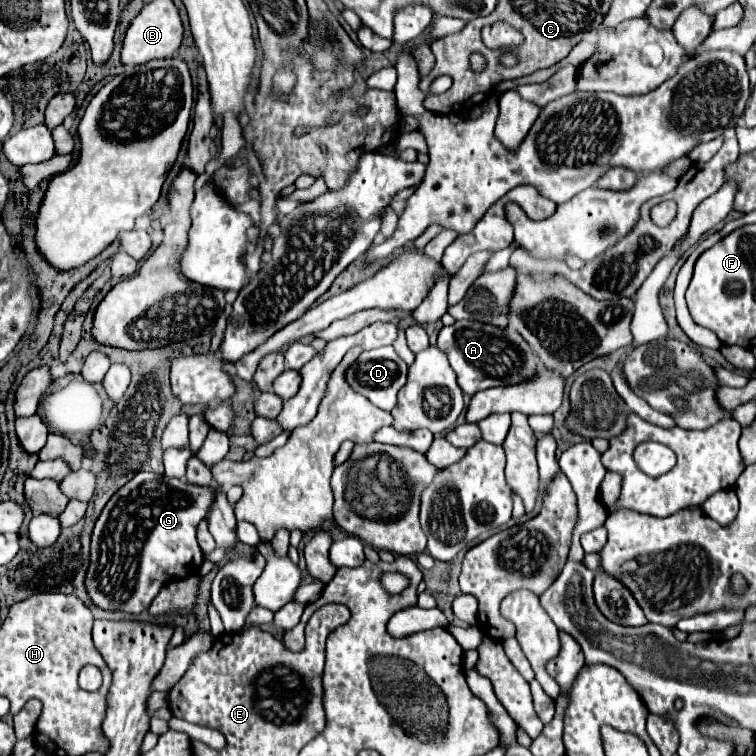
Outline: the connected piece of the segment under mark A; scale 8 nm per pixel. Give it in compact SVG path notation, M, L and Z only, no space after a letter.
M457 320L455 324L441 328L437 346L447 352L449 364L457 374L457 384L465 394L475 394L497 386L525 384L539 372L539 360L531 346L511 328L499 328L475 320Z

